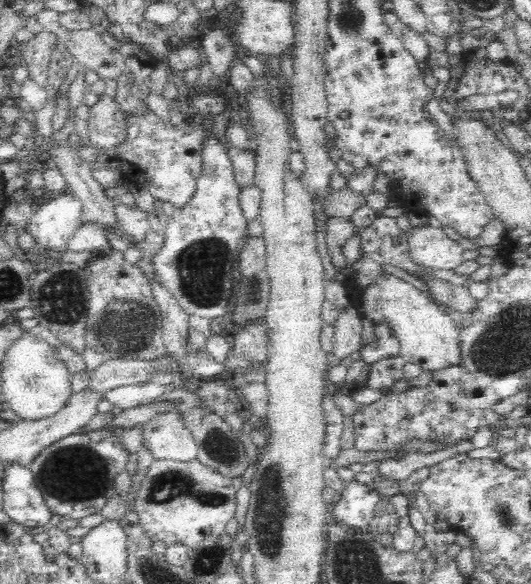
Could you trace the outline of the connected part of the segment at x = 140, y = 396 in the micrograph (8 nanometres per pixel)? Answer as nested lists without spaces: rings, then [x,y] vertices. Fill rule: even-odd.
[[[144,381],[143,383],[112,389],[104,398],[106,401],[110,401],[113,407],[125,410],[140,404],[150,403],[152,399],[162,396],[165,391],[166,388],[162,383]]]

